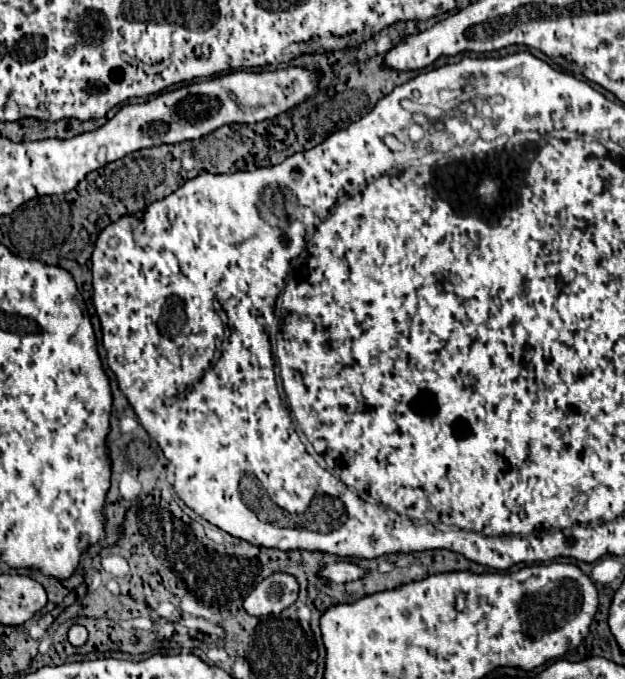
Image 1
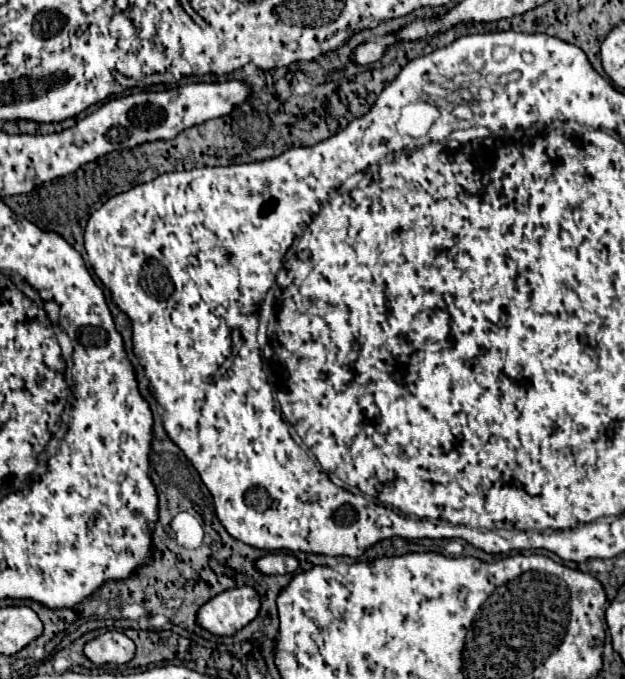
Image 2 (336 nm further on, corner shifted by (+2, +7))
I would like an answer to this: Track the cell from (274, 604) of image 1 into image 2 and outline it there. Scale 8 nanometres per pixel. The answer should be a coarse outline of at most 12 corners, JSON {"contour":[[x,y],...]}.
{"contour":[[240,586],[208,600],[198,624],[216,636],[258,616],[260,596]]}

